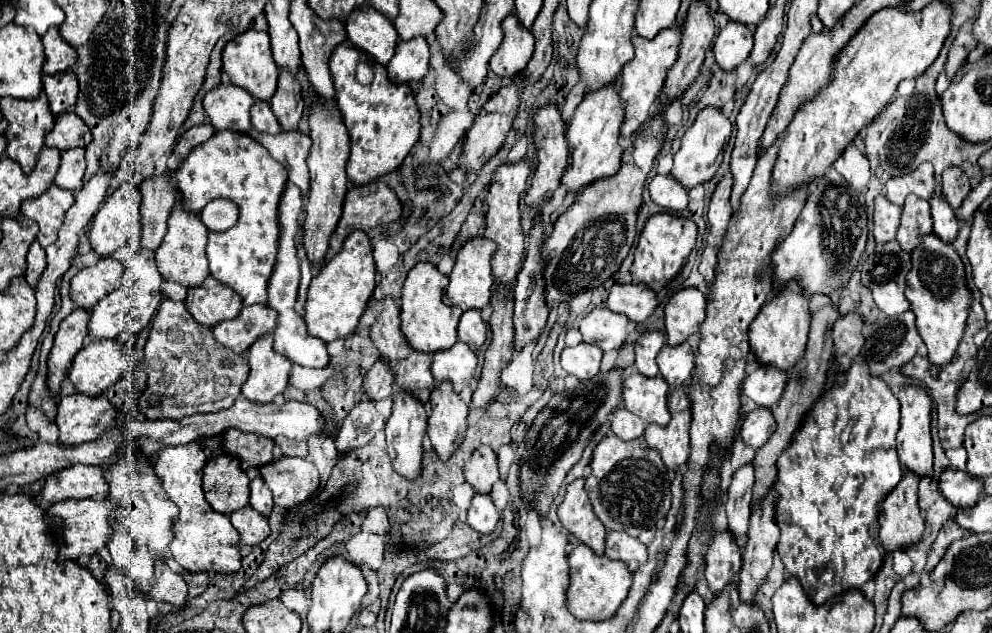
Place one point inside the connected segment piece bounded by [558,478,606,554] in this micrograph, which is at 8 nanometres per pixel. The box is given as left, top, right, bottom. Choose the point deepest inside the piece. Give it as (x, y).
(576, 513)

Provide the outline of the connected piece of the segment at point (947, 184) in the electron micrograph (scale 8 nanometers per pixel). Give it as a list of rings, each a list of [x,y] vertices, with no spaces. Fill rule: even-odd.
[[[948,168],[942,174],[942,198],[956,210],[970,194],[970,182],[960,168]]]

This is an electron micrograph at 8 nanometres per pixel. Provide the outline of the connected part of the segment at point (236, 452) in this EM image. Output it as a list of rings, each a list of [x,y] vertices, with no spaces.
[[[230,428],[230,430],[224,432],[222,446],[232,456],[238,456],[244,470],[260,468],[260,466],[268,464],[274,458],[272,456],[272,448],[274,448],[272,438],[240,432],[236,428]]]

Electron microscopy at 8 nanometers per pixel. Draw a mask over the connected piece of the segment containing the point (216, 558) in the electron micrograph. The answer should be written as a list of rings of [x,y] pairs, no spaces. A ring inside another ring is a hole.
[[[198,442],[184,446],[162,448],[156,456],[154,472],[158,474],[162,488],[168,498],[178,506],[178,524],[174,524],[174,544],[170,546],[170,556],[188,572],[216,572],[216,574],[234,574],[240,570],[240,534],[230,522],[230,514],[216,512],[204,496],[202,490],[202,470],[206,466],[204,450]]]

